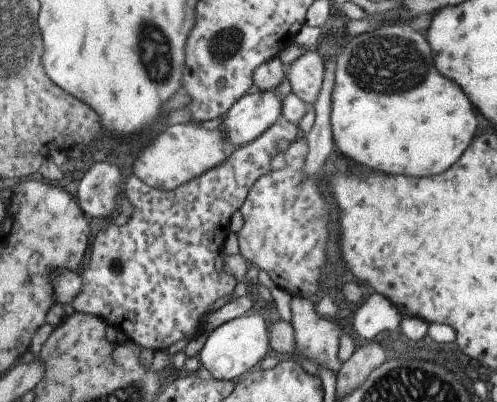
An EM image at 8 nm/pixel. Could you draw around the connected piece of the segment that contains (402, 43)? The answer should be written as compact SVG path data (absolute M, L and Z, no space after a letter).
M408 23L384 25L349 40L338 56L331 97L331 132L344 158L384 174L434 176L455 164L470 147L479 125L479 112L454 80L436 70L434 59L428 60L430 50L427 38Z

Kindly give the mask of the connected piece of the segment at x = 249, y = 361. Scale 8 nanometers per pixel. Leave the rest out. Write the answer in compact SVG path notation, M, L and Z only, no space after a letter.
M250 314L227 322L211 333L196 351L214 379L240 380L244 375L248 375L254 366L261 364L262 360L268 357L268 352L273 352L273 336L268 318L264 314Z

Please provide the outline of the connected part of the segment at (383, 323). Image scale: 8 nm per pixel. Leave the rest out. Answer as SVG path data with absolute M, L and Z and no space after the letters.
M374 293L356 310L352 328L362 338L372 341L383 330L390 330L397 325L399 314L396 312L398 310L384 296Z

